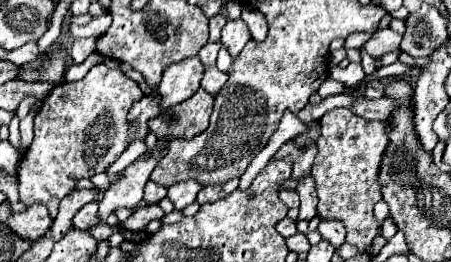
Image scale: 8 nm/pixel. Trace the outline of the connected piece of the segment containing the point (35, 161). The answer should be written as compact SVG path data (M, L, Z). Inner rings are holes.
M105 64L93 66L87 76L79 82L63 82L57 84L51 94L43 100L41 110L35 114L35 138L27 152L23 154L17 182L19 182L19 198L23 204L31 206L41 202L47 206L51 218L57 214L57 206L63 196L67 196L79 178L89 178L95 172L103 172L107 164L111 164L125 148L127 148L127 110L143 98L141 88L127 78L121 70L109 70Z

